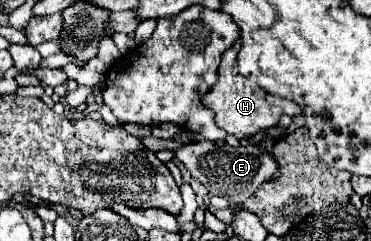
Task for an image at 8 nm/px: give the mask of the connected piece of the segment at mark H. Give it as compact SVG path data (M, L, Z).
M239 41L223 53L223 59L219 65L219 79L211 87L211 91L203 97L203 105L215 113L215 123L221 129L225 129L229 135L235 135L241 141L245 137L253 137L261 129L269 129L271 125L277 125L277 121L283 113L293 117L293 115L299 115L301 109L299 109L299 105L295 105L295 101L269 95L259 85L255 85L255 83L247 81L243 75L239 75L237 65L235 65L237 53L239 53Z

